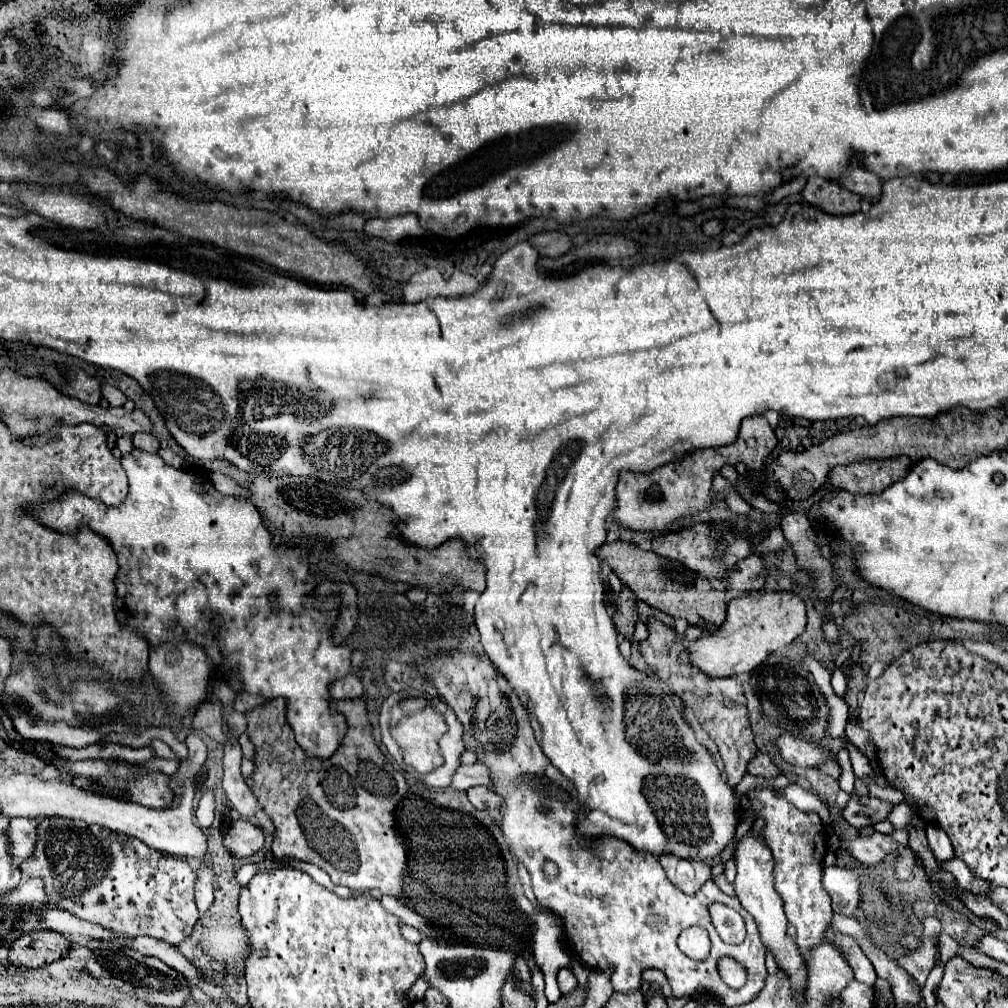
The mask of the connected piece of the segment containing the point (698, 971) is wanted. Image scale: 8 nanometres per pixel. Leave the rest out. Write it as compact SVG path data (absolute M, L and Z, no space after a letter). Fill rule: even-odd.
M446 654L424 662L424 666L430 682L464 726L464 742L478 754L478 762L490 768L492 790L506 800L502 832L514 856L528 868L538 904L564 920L566 936L584 964L590 968L614 966L612 986L622 994L640 990L642 972L658 968L666 974L674 998L694 994L698 988L718 998L722 1006L740 1006L756 998L768 976L764 966L766 950L752 916L742 908L738 898L726 896L712 880L696 894L684 894L666 878L656 856L640 852L620 838L600 836L594 840L580 840L576 834L576 818L580 812L576 788L552 764L548 768L550 760L534 738L528 712L520 706L520 700L510 688L498 688L498 680L492 680L496 674L492 664L488 660L470 658L470 654ZM480 672L490 672L490 678ZM542 806L550 808L550 812L540 812ZM546 860L558 866L556 880L546 878L542 870ZM714 902L740 912L748 930L742 944L732 946L722 942L708 912L708 906ZM690 926L702 926L710 932L710 960L690 960L676 946L680 932ZM724 956L738 960L746 968L746 986L740 990L728 988L724 980L720 980L718 960Z

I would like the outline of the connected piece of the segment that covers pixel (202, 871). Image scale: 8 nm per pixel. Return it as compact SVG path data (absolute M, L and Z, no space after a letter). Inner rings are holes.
M210 864L198 866L194 892L196 892L196 906L198 906L200 914L204 914L214 902L214 882L216 882L216 874L214 874L212 866Z

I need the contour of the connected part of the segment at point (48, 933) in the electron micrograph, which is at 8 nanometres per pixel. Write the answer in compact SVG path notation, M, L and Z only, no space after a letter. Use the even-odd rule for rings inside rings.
M42 930L34 934L24 934L20 940L14 942L10 948L8 960L14 966L26 966L26 968L40 968L44 964L56 962L62 956L68 954L72 942L54 930ZM64 946L64 952L62 952Z

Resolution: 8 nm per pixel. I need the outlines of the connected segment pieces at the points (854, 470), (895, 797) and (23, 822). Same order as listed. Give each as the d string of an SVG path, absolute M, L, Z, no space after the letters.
M888 458L872 462L856 462L848 466L836 466L830 470L830 482L834 488L842 488L850 494L880 494L894 482L902 480L908 474L910 460Z
M868 776L863 777L861 780L869 787L869 796L882 798L883 800L892 802L894 805L904 801L904 794L895 788L890 786L880 788L876 785L875 781Z
M14 818L10 822L10 850L16 864L22 864L32 856L38 838L38 824L38 820L28 818Z

